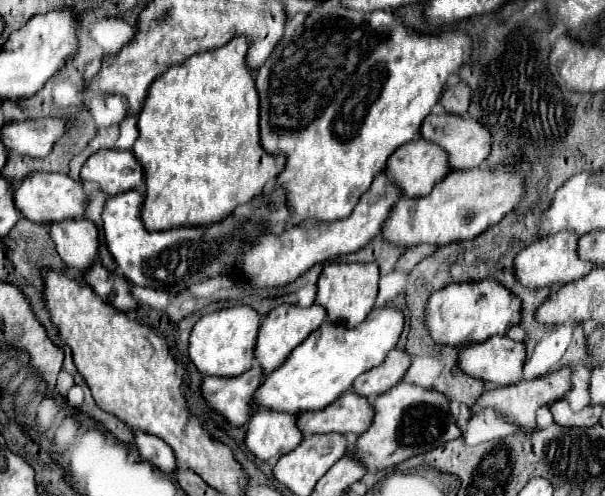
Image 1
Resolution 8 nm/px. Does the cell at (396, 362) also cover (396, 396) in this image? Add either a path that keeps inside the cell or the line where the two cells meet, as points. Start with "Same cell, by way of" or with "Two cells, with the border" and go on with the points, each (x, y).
Two cells, with the border (370, 400), (386, 393), (391, 387), (394, 387), (403, 380)

